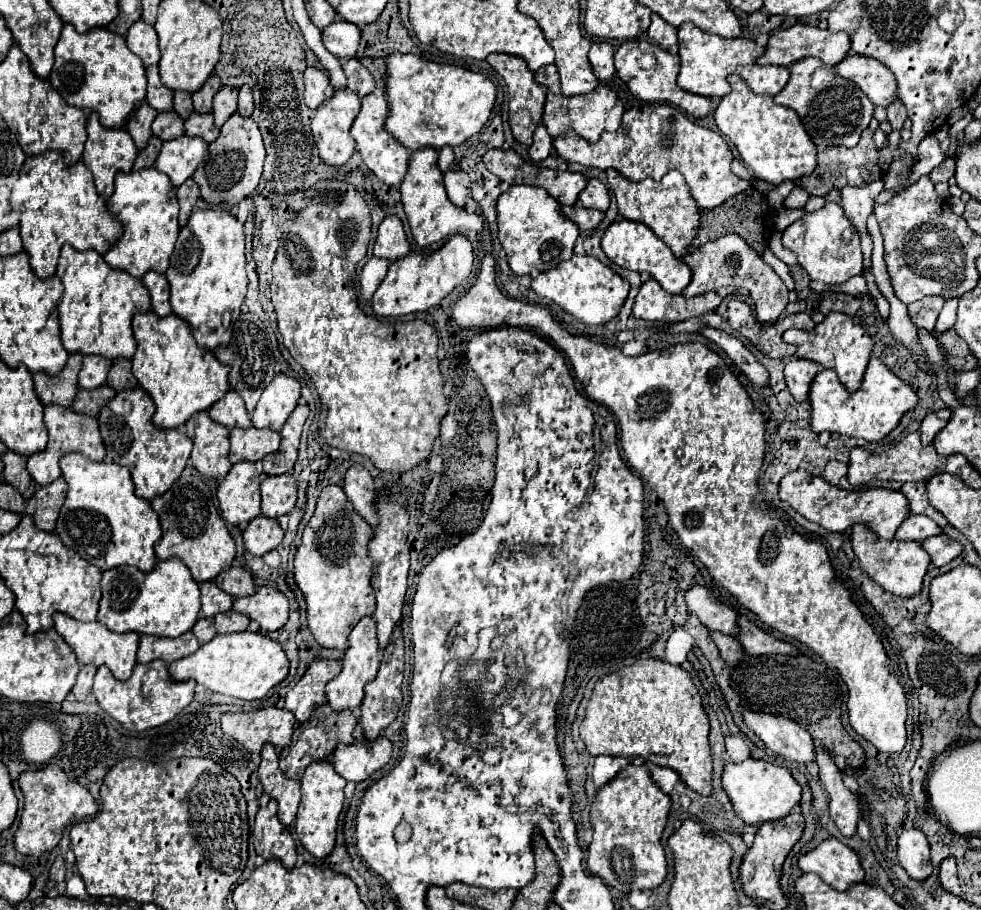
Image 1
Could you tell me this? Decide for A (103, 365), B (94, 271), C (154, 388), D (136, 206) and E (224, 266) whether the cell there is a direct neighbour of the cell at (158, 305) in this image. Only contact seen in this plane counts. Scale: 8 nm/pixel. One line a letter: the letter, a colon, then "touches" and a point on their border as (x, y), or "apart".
A: apart
B: touches (148, 292)
C: touches (158, 314)
D: touches (152, 269)
E: touches (169, 292)

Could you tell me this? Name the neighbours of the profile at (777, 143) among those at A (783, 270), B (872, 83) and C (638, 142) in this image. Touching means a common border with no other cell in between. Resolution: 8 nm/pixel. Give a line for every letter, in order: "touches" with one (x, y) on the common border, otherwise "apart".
A: apart
B: apart
C: touches (724, 136)

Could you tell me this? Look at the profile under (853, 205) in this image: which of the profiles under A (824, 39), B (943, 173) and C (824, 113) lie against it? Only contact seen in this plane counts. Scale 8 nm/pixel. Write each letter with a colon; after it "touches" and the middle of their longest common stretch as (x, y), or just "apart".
A: apart
B: apart
C: apart

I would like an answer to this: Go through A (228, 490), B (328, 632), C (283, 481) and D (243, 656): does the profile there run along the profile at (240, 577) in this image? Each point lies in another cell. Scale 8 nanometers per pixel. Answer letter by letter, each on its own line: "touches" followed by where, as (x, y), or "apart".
A: apart
B: apart
C: apart
D: apart

